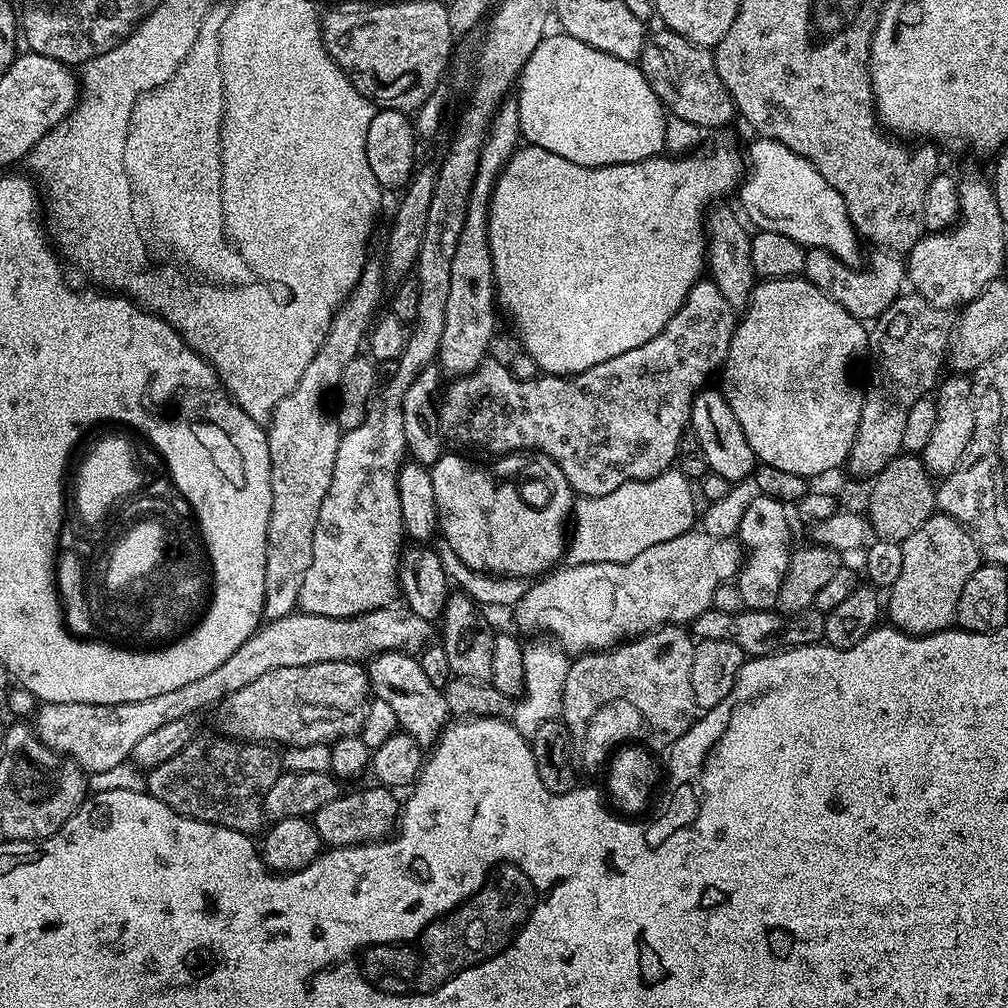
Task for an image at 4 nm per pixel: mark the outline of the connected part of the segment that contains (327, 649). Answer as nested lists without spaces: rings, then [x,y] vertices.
[[[402,604],[376,608],[346,619],[297,611],[263,623],[245,644],[238,646],[238,650],[222,662],[222,666],[218,666],[218,670],[202,674],[202,678],[194,678],[194,682],[178,690],[158,694],[158,698],[142,698],[142,702],[125,704],[41,703],[34,712],[34,731],[42,743],[55,752],[70,756],[85,773],[110,770],[127,761],[138,741],[158,730],[158,726],[193,715],[197,711],[195,708],[219,705],[225,696],[242,690],[242,686],[250,686],[254,678],[262,678],[262,674],[270,670],[339,660],[364,662],[381,652],[416,654],[429,643],[432,628],[431,621],[419,618]]]

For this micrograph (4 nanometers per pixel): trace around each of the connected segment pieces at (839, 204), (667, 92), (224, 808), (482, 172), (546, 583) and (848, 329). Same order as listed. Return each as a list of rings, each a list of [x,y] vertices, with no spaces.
[[[763,138],[753,141],[748,148],[748,156],[746,152],[746,175],[738,188],[740,204],[745,212],[743,215],[749,221],[752,219],[757,224],[757,229],[786,234],[786,238],[794,238],[794,242],[803,244],[805,249],[821,248],[834,254],[843,264],[859,265],[862,240],[850,222],[846,202],[842,202],[842,194],[838,194],[838,190],[834,190],[834,186],[830,186],[830,182],[826,182],[822,174],[818,174],[818,170],[810,161],[794,154],[794,150],[782,146],[782,142]]]
[[[659,30],[647,37],[638,67],[650,82],[654,94],[673,117],[696,128],[724,128],[737,115],[734,102],[718,78],[716,57],[709,49],[682,38],[676,32]]]
[[[215,735],[194,738],[174,758],[147,769],[146,791],[183,816],[239,832],[259,833],[266,824],[264,799],[282,774],[281,757],[267,743]]]
[[[505,98],[492,116],[484,145],[478,158],[478,174],[474,174],[474,186],[466,202],[466,223],[458,237],[458,246],[450,262],[450,291],[446,297],[446,327],[442,329],[442,346],[438,363],[449,377],[464,376],[483,364],[489,355],[488,347],[496,336],[496,279],[494,262],[488,237],[488,211],[492,191],[510,158],[521,147],[520,119],[515,99]]]
[[[693,530],[670,542],[658,542],[650,550],[642,550],[638,558],[625,564],[594,562],[593,564],[568,564],[547,573],[527,589],[524,597],[514,605],[519,631],[530,634],[547,634],[568,654],[583,654],[611,650],[645,632],[655,632],[665,624],[691,625],[706,609],[712,607],[714,590],[729,583],[740,571],[746,559],[745,549],[740,549],[739,539],[714,538],[703,530]]]
[[[787,276],[781,280],[760,280],[752,290],[752,297],[747,308],[743,309],[739,317],[734,334],[730,338],[730,350],[724,359],[722,375],[719,377],[719,391],[724,393],[730,410],[734,410],[734,418],[738,418],[738,426],[742,426],[742,434],[746,434],[746,442],[750,442],[750,450],[754,450],[757,461],[761,464],[778,466],[778,470],[790,470],[790,474],[798,474],[805,478],[820,476],[823,472],[832,472],[836,467],[843,465],[848,459],[852,444],[856,440],[858,418],[862,410],[861,385],[852,381],[852,363],[865,355],[868,347],[869,329],[858,319],[850,315],[834,298],[826,298],[818,286],[814,286],[806,278]]]

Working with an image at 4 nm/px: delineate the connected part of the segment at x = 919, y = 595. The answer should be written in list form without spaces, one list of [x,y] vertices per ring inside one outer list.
[[[933,514],[910,538],[902,542],[902,574],[886,596],[886,616],[891,627],[900,628],[910,636],[929,636],[935,632],[947,632],[956,624],[958,598],[962,598],[962,586],[978,570],[982,563],[976,537],[963,524],[943,514]]]

